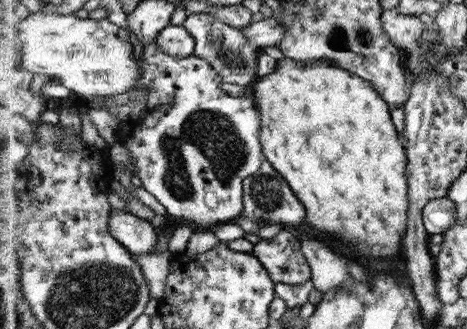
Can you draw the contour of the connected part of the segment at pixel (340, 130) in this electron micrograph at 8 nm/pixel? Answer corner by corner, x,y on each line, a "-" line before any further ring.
283,58
278,61
277,69
266,76
256,76
251,88
255,91
255,99
258,107
261,109
263,116
263,125
261,126
261,143
264,144
264,154
266,160
271,163
287,183
291,185
291,189
305,204
307,208
307,224
310,230
317,233
325,233
329,237
335,237
339,241
343,241
345,245
353,247
355,255
369,258
389,258
395,256
399,243
403,237
401,235
401,227
405,233
405,221
407,218
407,171
405,167
405,149
399,141
399,133
391,121
391,113
389,113
389,105
387,101
380,95
380,92
372,86
369,80
361,78
361,76
353,74
341,67
337,67
330,62
307,62
301,64
296,59

